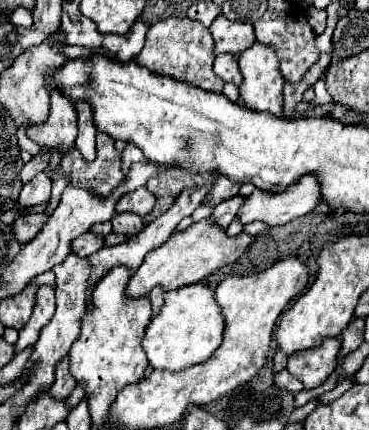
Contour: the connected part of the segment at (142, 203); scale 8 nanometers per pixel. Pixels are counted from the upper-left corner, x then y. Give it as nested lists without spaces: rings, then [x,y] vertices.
[[[140,187],[140,189],[130,191],[120,197],[120,201],[116,205],[116,213],[132,211],[132,213],[138,213],[140,217],[144,217],[154,209],[154,203],[156,203],[154,195],[146,187]]]

